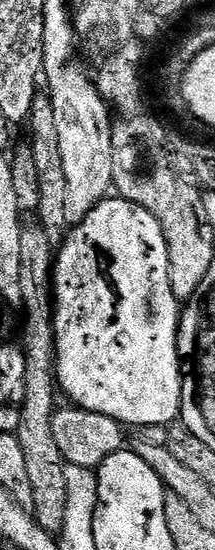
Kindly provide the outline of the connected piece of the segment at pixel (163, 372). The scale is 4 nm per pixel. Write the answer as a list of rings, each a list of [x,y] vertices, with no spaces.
[[[106,197],[78,225],[67,232],[56,253],[54,263],[54,287],[52,318],[54,317],[54,371],[56,385],[71,397],[73,404],[79,409],[96,411],[100,415],[108,415],[116,419],[123,427],[141,427],[144,425],[171,426],[179,420],[182,407],[182,362],[178,360],[178,319],[180,302],[172,295],[172,283],[168,283],[168,247],[164,239],[164,231],[160,231],[160,223],[151,213],[144,211],[123,197]]]

